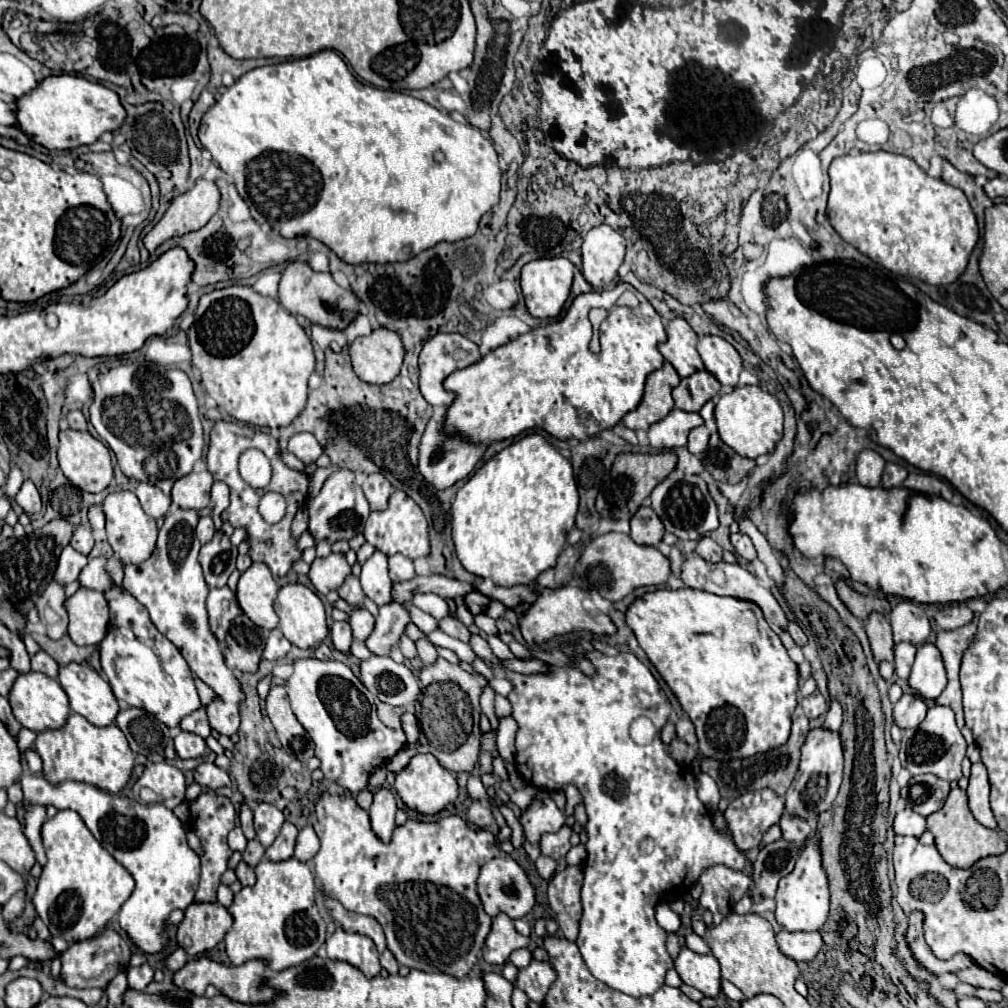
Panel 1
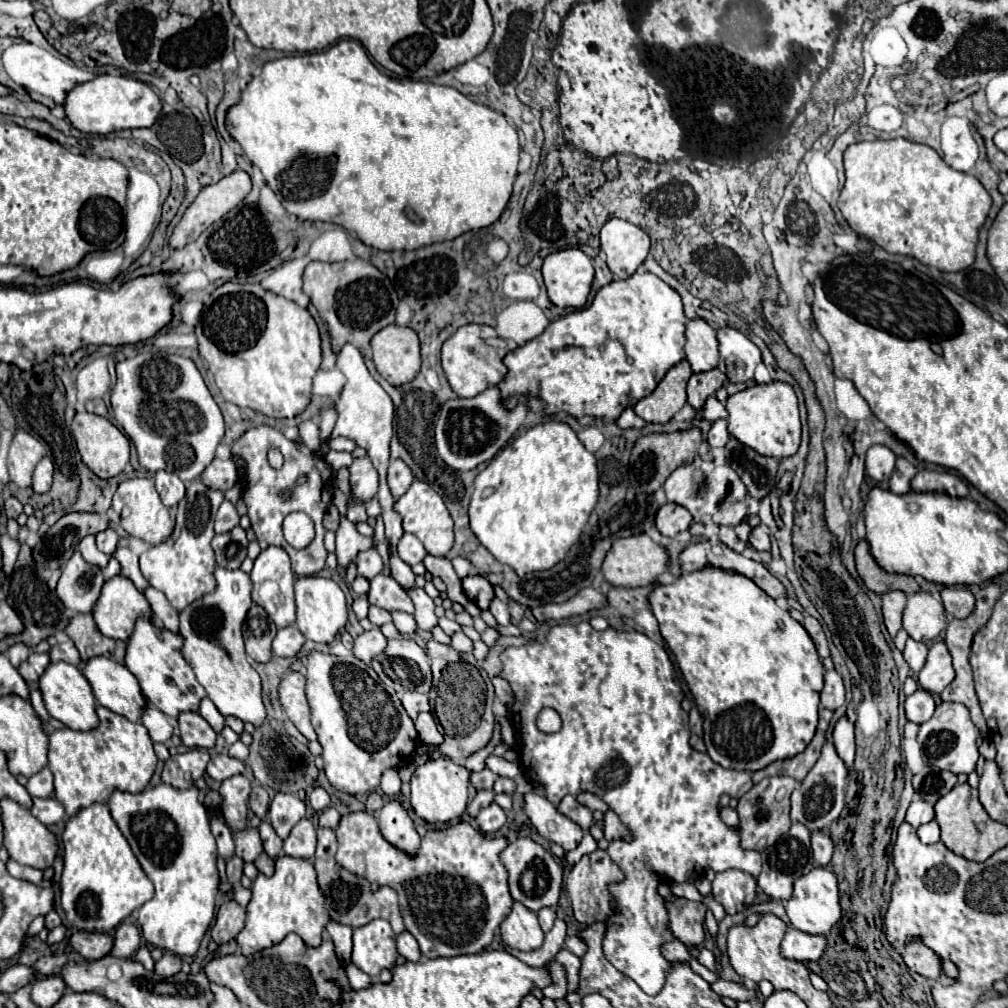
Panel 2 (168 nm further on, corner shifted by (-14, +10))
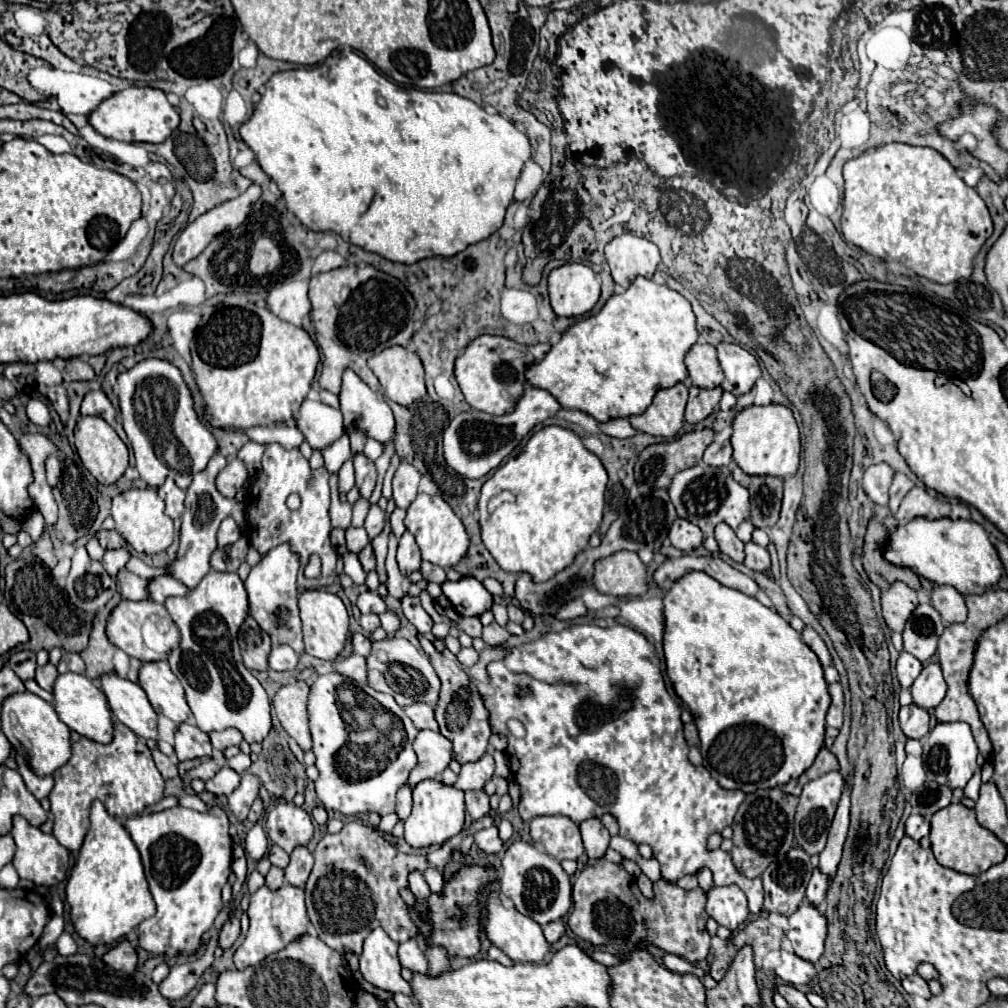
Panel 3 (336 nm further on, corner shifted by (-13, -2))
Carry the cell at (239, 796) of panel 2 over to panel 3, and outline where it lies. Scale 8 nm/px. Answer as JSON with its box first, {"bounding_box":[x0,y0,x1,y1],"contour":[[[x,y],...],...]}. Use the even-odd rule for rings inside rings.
{"bounding_box":[227,774,259,818],"contour":[[[245,774],[241,778],[241,784],[237,790],[233,790],[233,794],[227,798],[229,800],[229,810],[237,816],[237,818],[247,818],[247,812],[253,804],[253,800],[259,794],[259,780],[253,774]]]}

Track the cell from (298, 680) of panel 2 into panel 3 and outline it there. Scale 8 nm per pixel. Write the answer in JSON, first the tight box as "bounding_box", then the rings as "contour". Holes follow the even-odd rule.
{"bounding_box":[273,682,311,750],"contour":[[[291,682],[283,686],[273,698],[273,708],[281,726],[303,750],[311,750],[311,734],[307,726],[307,694],[309,686],[305,682]]]}

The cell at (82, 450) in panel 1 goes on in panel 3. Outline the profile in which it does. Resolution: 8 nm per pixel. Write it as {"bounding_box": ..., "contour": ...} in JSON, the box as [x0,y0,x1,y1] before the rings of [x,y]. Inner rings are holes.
{"bounding_box":[75,416,129,484],"contour":[[[83,416],[75,426],[75,448],[83,466],[99,484],[115,484],[129,466],[129,452],[117,432],[99,416]]]}

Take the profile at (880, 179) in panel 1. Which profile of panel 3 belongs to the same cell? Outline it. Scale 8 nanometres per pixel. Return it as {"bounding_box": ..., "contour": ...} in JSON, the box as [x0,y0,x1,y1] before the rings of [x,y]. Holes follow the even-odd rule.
{"bounding_box":[841,144,993,284],"contour":[[[885,144],[849,160],[845,164],[843,176],[845,198],[841,232],[847,242],[859,246],[871,256],[897,260],[911,268],[917,276],[937,284],[949,284],[971,276],[971,260],[991,236],[993,222],[975,188],[969,188],[939,152],[931,148],[915,148],[909,144]]]}

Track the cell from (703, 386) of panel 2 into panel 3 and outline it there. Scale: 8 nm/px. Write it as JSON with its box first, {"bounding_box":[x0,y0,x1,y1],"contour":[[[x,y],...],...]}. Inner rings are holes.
{"bounding_box":[685,386,723,424],"contour":[[[697,386],[689,388],[689,400],[687,400],[687,410],[685,410],[685,422],[689,424],[697,424],[701,420],[705,420],[711,412],[715,412],[719,408],[719,400],[721,400],[723,390],[711,388],[711,390],[703,390]]]}

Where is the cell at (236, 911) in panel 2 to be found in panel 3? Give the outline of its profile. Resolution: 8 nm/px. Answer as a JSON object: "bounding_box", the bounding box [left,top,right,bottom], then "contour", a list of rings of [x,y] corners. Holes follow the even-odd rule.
{"bounding_box":[219,916,241,950],"contour":[[[231,916],[231,918],[223,924],[223,928],[221,928],[221,932],[219,932],[219,946],[221,946],[223,950],[229,950],[229,948],[235,944],[235,940],[239,938],[239,932],[241,932],[239,918],[237,918],[237,916]]]}

